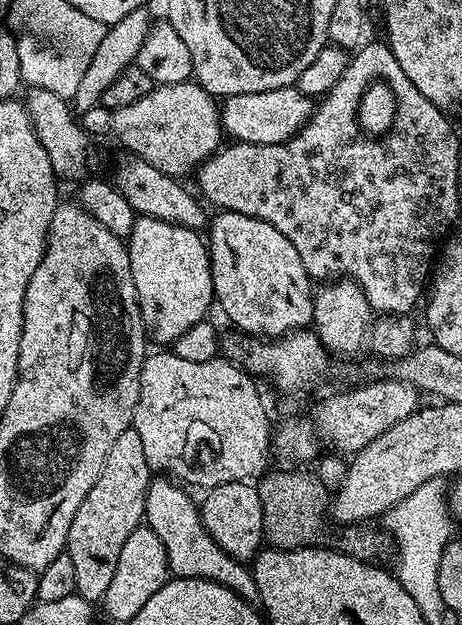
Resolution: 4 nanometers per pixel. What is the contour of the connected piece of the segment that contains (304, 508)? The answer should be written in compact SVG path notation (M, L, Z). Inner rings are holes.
M291 468L295 470L277 470L273 472L273 470L264 473L256 483L258 488L258 495L261 496L261 508L262 508L262 530L263 530L263 539L264 543L270 548L275 550L299 550L306 549L312 547L316 542L314 542L323 532L323 528L325 526L325 520L327 521L327 517L330 509L330 499L331 492L330 489L326 488L326 486L321 482L320 478L316 475L316 473L310 472L301 472L299 468Z

